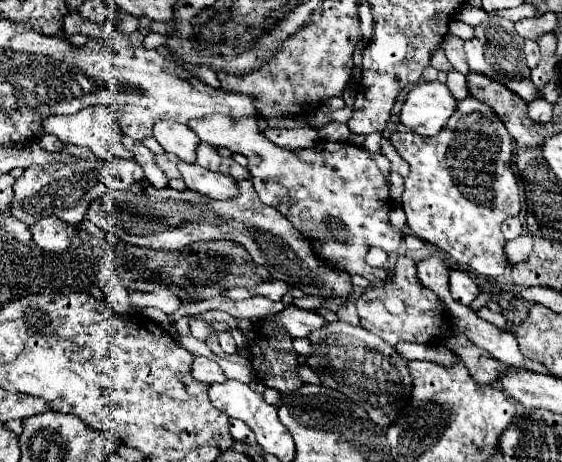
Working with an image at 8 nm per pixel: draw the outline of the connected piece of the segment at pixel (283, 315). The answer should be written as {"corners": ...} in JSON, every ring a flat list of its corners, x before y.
{"corners":[[288,307,284,311,266,315,260,321,266,323,270,329,286,329,290,333,290,337,294,337,294,339,308,337,310,331,326,325,326,321,320,315,316,315,314,311,304,311,298,307]]}

